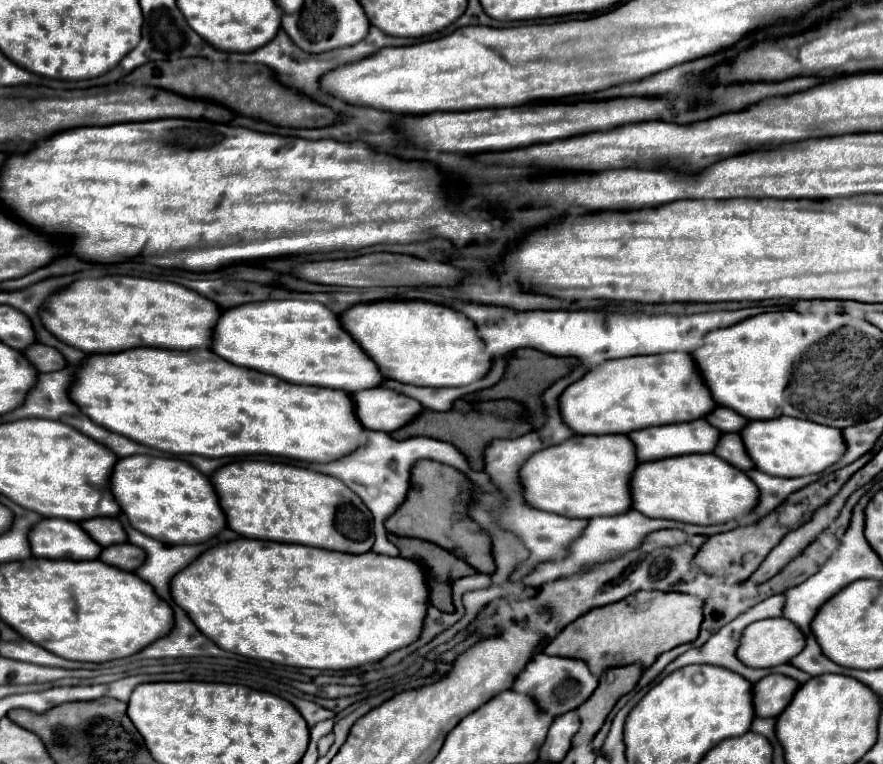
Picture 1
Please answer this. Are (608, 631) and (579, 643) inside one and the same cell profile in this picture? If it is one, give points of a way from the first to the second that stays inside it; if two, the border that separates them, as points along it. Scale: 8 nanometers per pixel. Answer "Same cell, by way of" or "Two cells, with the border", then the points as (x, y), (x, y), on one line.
Same cell, by way of (594, 639)

